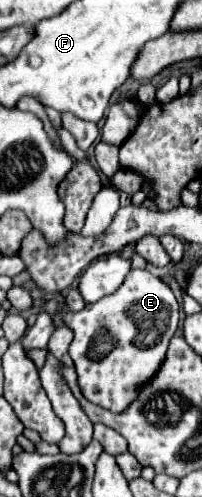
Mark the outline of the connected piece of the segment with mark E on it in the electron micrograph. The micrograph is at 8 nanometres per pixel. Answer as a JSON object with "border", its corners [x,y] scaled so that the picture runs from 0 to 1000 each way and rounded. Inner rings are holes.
{"border":[[[649,543],[579,588],[490,608],[421,612],[421,620],[391,628],[351,628],[332,612],[312,612],[292,628],[312,636],[322,656],[351,660],[361,668],[342,716],[371,732],[401,793],[441,809],[589,833],[639,821],[639,813],[698,793],[708,777],[787,748],[797,728],[817,724],[817,712],[827,712],[837,684],[856,680],[876,664],[876,644],[886,644],[886,612],[847,579],[728,543]]]}

